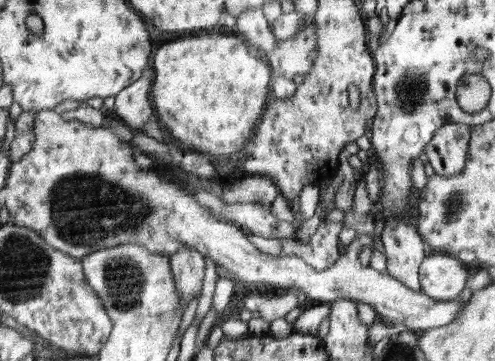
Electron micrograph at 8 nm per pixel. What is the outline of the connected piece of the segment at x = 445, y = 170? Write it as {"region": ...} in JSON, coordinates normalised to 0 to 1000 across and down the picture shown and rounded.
{"region":[[[921,341],[885,357],[859,418],[883,488],[911,490],[935,474],[945,449],[954,360],[949,346]]]}

